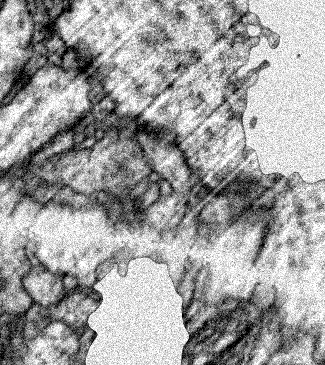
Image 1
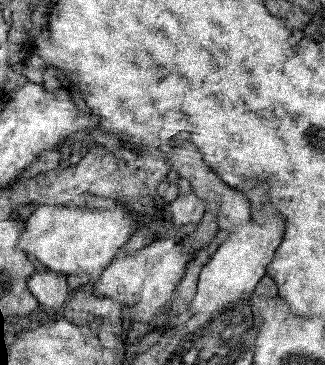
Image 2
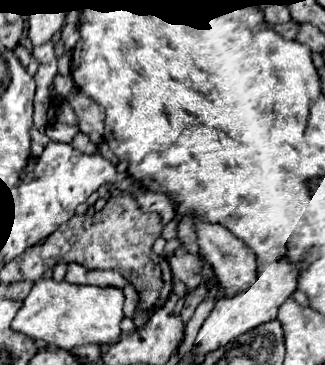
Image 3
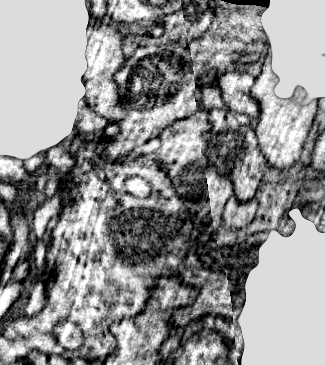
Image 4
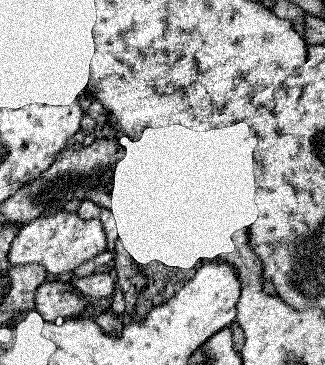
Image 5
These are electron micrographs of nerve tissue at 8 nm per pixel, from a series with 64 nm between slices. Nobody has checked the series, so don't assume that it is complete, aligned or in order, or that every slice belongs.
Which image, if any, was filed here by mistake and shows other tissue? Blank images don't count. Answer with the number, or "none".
4

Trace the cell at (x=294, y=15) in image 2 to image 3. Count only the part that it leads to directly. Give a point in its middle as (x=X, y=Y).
(x=312, y=36)

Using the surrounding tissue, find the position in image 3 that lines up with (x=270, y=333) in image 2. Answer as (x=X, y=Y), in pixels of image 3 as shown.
(x=300, y=344)

